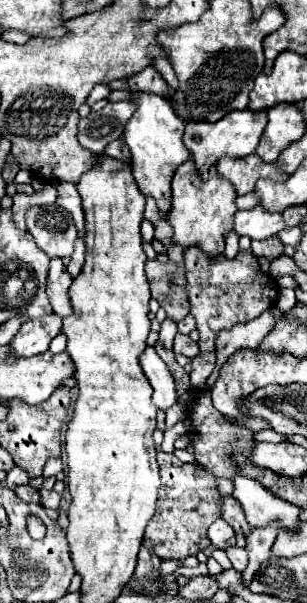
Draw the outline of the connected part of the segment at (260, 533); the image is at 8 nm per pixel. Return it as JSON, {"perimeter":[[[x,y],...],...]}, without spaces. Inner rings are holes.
{"perimeter":[[[272,522],[264,528],[252,528],[252,532],[246,536],[246,550],[250,556],[250,564],[242,572],[244,584],[248,584],[254,576],[254,572],[260,568],[260,564],[270,558],[270,548],[274,544],[276,534],[278,534],[278,522]]]}

